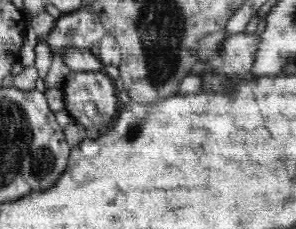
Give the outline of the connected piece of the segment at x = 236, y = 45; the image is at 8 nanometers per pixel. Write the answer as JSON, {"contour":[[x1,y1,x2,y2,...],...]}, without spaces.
{"contour":[[260,30,251,35,243,32,226,37,222,41,223,49,219,51,219,55,211,57,211,60,206,63,199,60,189,74,219,72,229,79,241,79,252,71,252,63,255,62,254,58,261,39]]}

